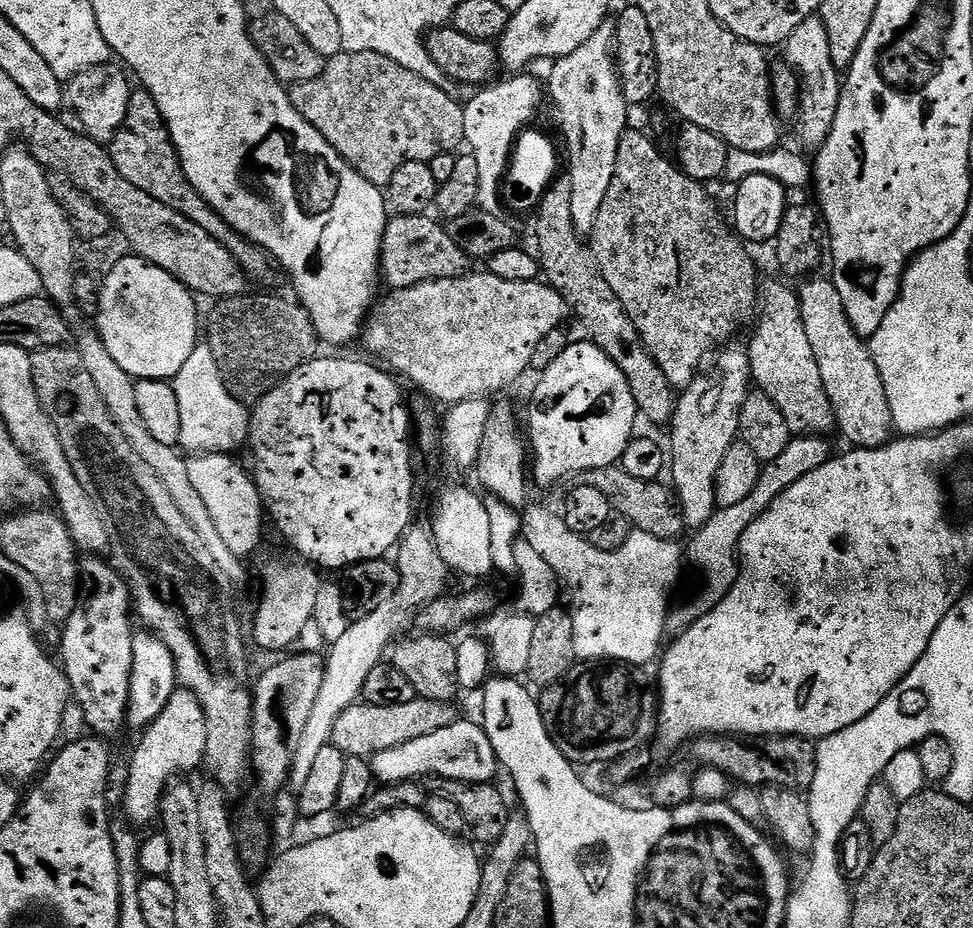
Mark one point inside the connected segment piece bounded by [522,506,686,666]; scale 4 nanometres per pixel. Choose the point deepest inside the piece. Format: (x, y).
(620, 608)

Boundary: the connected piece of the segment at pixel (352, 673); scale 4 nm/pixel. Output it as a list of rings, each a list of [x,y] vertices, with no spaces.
[[[416,522],[409,527],[401,540],[397,554],[396,565],[400,572],[398,590],[382,602],[374,613],[368,614],[364,619],[351,621],[346,632],[329,647],[330,654],[325,659],[321,689],[313,709],[310,710],[309,721],[302,730],[302,737],[295,750],[294,762],[291,764],[289,785],[293,787],[293,791],[298,792],[306,786],[307,777],[311,773],[319,751],[331,743],[334,723],[349,706],[361,699],[360,692],[365,685],[367,675],[374,666],[383,661],[387,650],[395,641],[394,636],[405,628],[416,610],[421,611],[433,601],[441,599],[447,591],[445,588],[448,576],[450,577],[450,569],[442,558],[441,552],[437,550],[431,529],[425,523],[422,525]]]

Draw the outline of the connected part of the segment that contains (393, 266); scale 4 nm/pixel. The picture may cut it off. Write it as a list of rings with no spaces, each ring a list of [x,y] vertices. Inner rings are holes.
[[[428,214],[393,215],[389,219],[380,251],[382,276],[386,284],[389,284],[389,289],[413,288],[422,282],[458,278],[469,271],[470,258],[460,249],[458,242],[450,238],[447,227],[439,219],[431,220],[430,217]]]

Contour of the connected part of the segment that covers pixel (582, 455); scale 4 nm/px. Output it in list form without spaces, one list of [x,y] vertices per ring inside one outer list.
[[[569,343],[568,348],[562,350],[562,355],[545,372],[539,373],[537,380],[540,381],[528,404],[526,430],[532,434],[531,455],[536,455],[536,465],[531,465],[530,472],[533,477],[536,475],[537,482],[544,488],[567,476],[579,477],[585,472],[619,465],[623,461],[626,446],[634,438],[635,432],[632,431],[636,428],[638,411],[626,375],[618,366],[614,366],[614,362],[610,362],[610,358],[597,344],[583,343]]]

